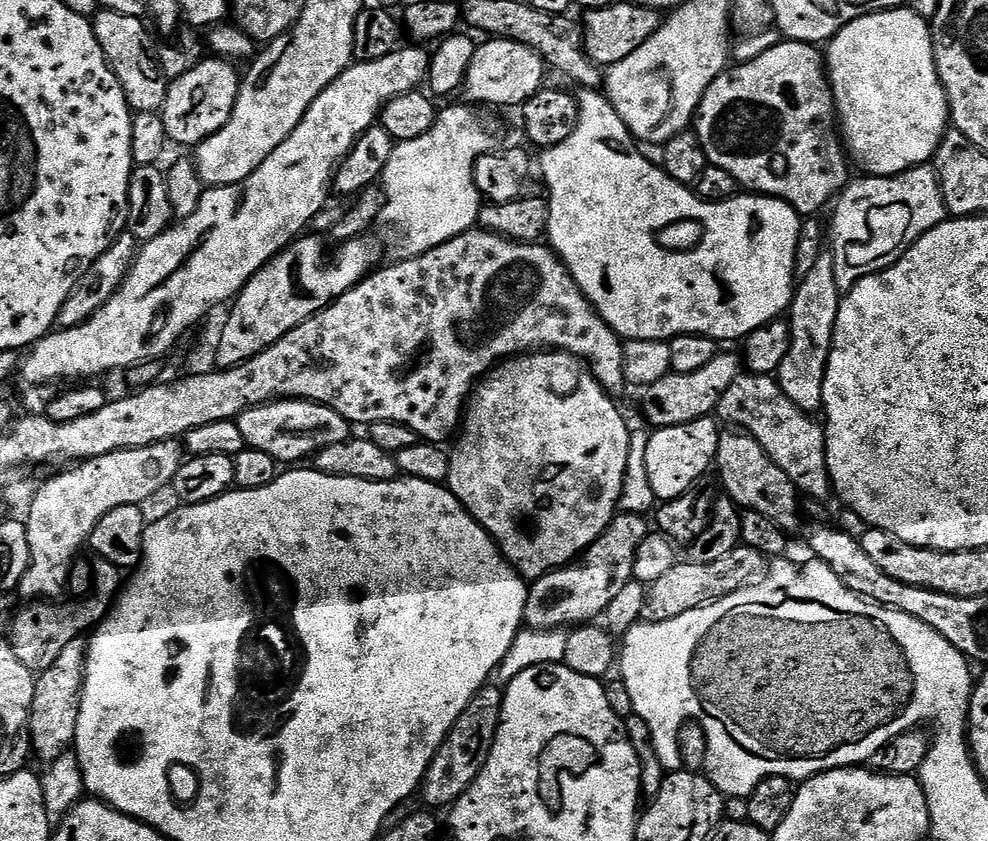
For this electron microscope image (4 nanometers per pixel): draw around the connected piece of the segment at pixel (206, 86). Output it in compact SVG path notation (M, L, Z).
M201 59L188 72L169 83L162 115L166 134L173 145L201 144L206 138L222 130L222 126L226 126L232 116L240 93L241 73L236 73L237 65L231 60L211 59Z

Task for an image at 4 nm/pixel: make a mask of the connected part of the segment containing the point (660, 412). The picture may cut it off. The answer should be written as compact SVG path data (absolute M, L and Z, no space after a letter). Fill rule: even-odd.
M717 351L715 358L708 365L702 366L702 370L694 370L694 374L671 371L666 378L658 378L658 382L643 389L640 412L652 423L653 429L682 426L703 416L712 416L722 394L726 394L726 389L730 387L730 382L741 375L741 357L737 353L735 356L732 352Z

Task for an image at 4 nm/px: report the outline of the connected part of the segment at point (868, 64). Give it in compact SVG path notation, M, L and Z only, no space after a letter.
M908 6L891 8L885 12L866 14L854 22L850 22L841 32L827 41L826 71L828 73L828 81L832 83L832 97L836 103L838 131L842 137L842 143L847 155L854 161L855 167L857 164L861 168L861 173L869 176L900 176L904 172L910 171L911 168L927 165L935 157L938 146L944 140L945 132L949 131L950 117L948 115L948 99L936 69L934 46L932 45L932 29L929 21L922 19L917 12L912 11L911 7Z

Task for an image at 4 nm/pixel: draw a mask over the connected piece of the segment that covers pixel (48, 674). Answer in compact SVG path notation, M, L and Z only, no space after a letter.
M81 638L69 642L60 656L50 665L50 670L36 676L36 689L32 713L28 719L28 730L32 752L40 755L44 762L51 762L57 756L67 753L76 743L76 727L80 702L84 695L84 667L88 661L88 640Z

